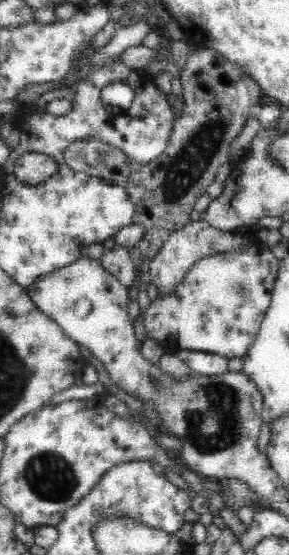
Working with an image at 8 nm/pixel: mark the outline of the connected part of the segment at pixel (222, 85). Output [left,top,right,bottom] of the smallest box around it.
[63,47,265,301]

